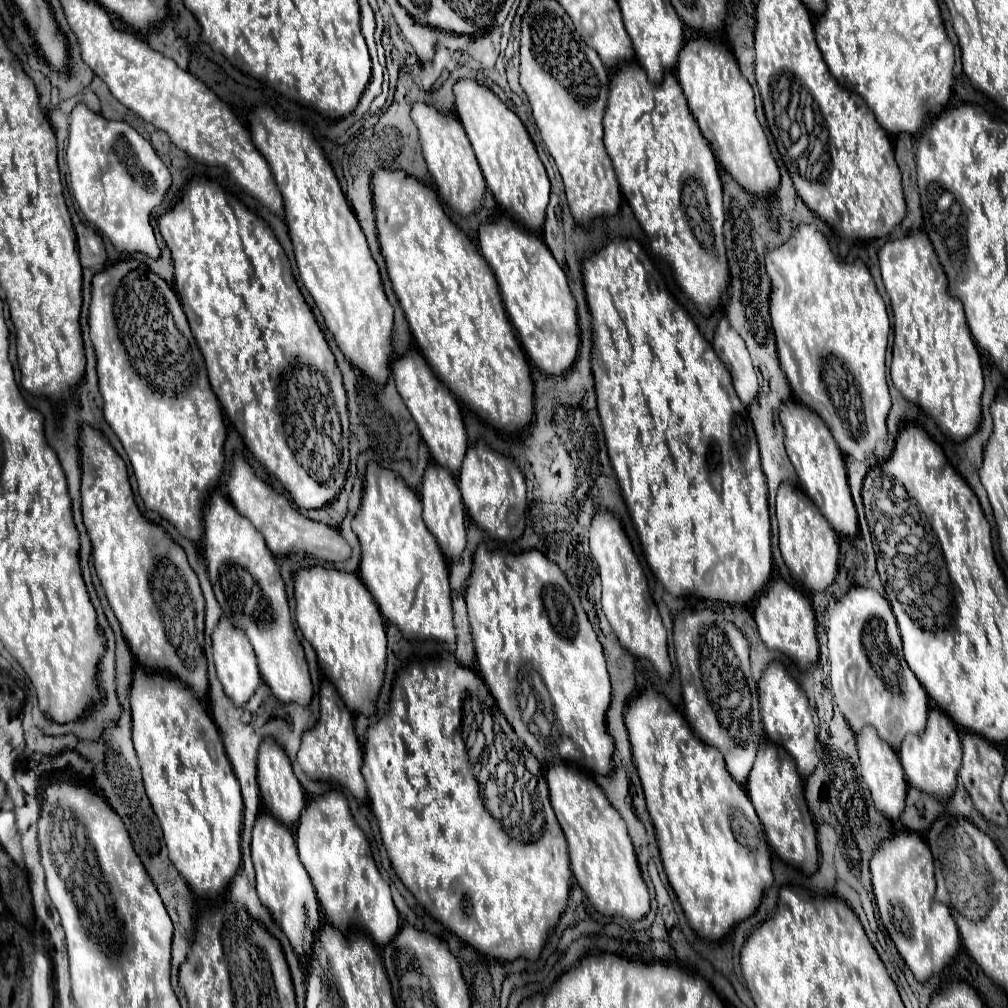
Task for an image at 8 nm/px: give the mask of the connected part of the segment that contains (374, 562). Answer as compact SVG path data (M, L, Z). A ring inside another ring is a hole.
M368 463L362 505L352 519L362 545L358 575L372 593L384 619L394 623L406 639L438 639L452 643L456 639L452 623L452 601L448 567L434 535L422 523L420 499L392 471Z

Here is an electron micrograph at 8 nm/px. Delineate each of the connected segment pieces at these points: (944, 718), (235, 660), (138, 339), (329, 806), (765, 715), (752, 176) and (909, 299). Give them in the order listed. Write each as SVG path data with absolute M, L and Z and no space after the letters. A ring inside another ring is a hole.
M940 709L930 711L926 731L922 731L918 735L908 735L902 741L898 755L900 755L902 767L904 767L908 785L918 787L920 791L926 791L928 795L936 797L938 801L952 797L952 793L956 789L960 761L962 761L962 747L960 747L958 729L946 713L942 713Z
M222 617L218 627L214 629L214 635L212 635L212 651L214 651L216 673L224 687L224 693L232 699L234 705L238 705L238 707L244 705L254 695L258 685L262 683L260 671L256 665L256 655L254 655L254 649L250 647L250 641L226 617Z
M128 259L118 261L114 267L94 275L88 321L90 339L98 359L104 417L128 453L136 475L138 493L148 511L160 513L182 537L196 543L202 537L204 501L208 499L210 487L218 483L224 467L226 425L222 407L208 383L206 367L190 333L182 305L174 289L162 277L152 273L144 263ZM120 287L126 289L126 295L118 295L118 291L122 291Z
M330 791L310 801L296 829L296 845L326 919L342 933L346 933L350 925L360 925L378 947L388 945L400 929L400 917L392 903L390 887L380 877L370 855L366 835L352 819L348 801L340 791Z
M770 663L768 669L762 673L758 681L758 693L760 693L760 715L766 735L770 737L770 741L782 745L788 751L788 755L796 761L800 777L808 777L818 765L818 755L816 755L816 725L812 719L806 693L780 663Z
M696 35L682 47L676 73L688 99L688 107L696 117L702 135L710 143L718 163L752 197L752 205L760 199L770 199L780 183L780 171L770 153L764 129L756 119L754 91L742 77L732 51L718 39Z
M926 233L888 241L878 251L878 259L894 313L892 383L904 399L930 415L944 435L956 443L964 441L980 425L984 379L980 353L966 327L962 303L946 293L946 277Z

